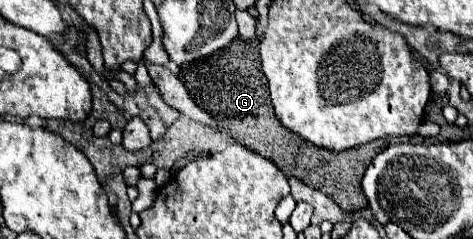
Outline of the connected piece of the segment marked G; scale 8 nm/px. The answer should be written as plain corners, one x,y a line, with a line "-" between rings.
234,40
216,54
182,66
180,80
184,82
192,100
212,114
212,118
232,136
236,144
272,160
286,176
294,176
306,186
328,194
342,210
356,212
368,206
366,196
360,190
360,178
364,176
368,162
372,162
372,158
394,140
382,138
344,152
332,152
318,148
300,138
296,132
284,128
274,116
272,102
268,98
268,82
260,70
258,42

